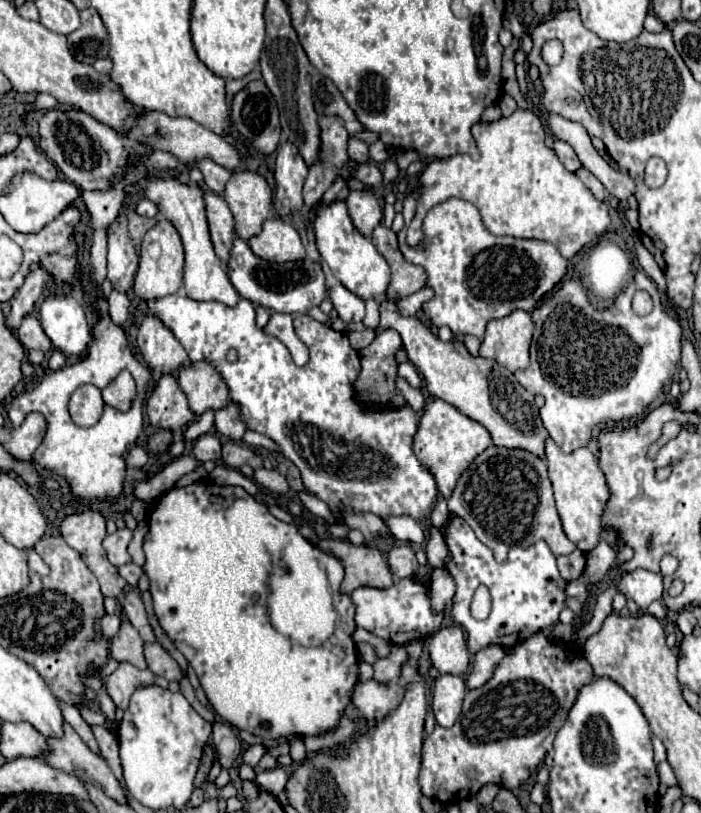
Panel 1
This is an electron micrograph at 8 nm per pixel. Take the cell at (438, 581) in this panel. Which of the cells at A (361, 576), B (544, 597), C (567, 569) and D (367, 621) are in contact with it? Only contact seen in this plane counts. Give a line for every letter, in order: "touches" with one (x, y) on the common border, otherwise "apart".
A: apart
B: touches (454, 584)
C: apart
D: touches (430, 603)

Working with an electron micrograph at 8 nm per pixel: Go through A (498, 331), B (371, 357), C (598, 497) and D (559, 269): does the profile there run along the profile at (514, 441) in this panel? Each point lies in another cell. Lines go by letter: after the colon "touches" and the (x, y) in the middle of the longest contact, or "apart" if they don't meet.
A: touches (497, 363)
B: touches (397, 333)
C: touches (544, 448)
D: touches (427, 323)

